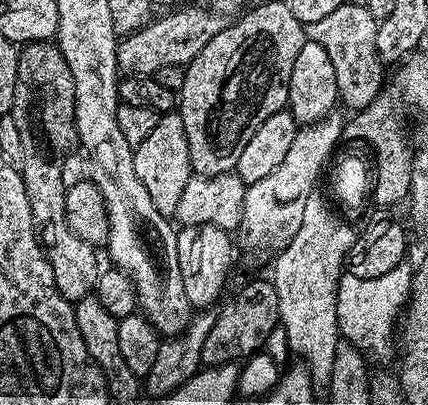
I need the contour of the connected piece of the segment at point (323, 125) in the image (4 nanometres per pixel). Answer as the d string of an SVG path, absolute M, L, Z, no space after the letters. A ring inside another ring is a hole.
M332 113L321 121L304 126L296 133L293 145L289 145L285 161L281 161L281 165L277 165L269 177L248 186L237 228L238 246L240 243L245 250L263 255L266 251L278 253L289 245L290 239L301 226L301 215L310 191L317 187L319 174L324 174L329 160L340 146L344 122L344 116Z

